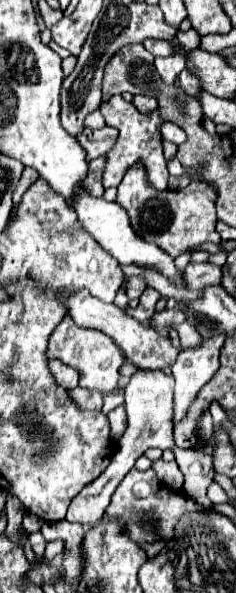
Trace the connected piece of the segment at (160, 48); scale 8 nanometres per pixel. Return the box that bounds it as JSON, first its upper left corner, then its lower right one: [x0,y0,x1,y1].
[144,40,174,56]

